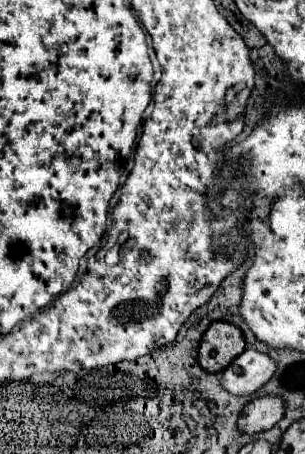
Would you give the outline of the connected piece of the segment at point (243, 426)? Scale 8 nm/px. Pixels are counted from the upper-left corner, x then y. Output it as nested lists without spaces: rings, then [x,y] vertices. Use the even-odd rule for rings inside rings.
[[[276,395],[252,399],[238,415],[238,429],[242,433],[262,433],[274,427],[284,415],[284,405]]]

